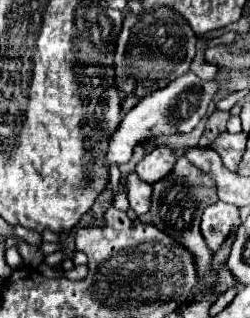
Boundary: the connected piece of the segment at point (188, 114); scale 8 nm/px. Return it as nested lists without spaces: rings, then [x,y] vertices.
[[[187,72],[185,76],[179,76],[173,80],[173,84],[165,86],[163,90],[157,90],[143,98],[135,108],[131,108],[119,122],[117,130],[109,136],[109,148],[105,152],[105,168],[109,170],[113,164],[125,164],[129,162],[133,148],[145,140],[159,138],[159,136],[169,136],[169,134],[183,134],[191,132],[199,120],[207,114],[209,102],[219,90],[215,80],[201,82],[193,72]]]

